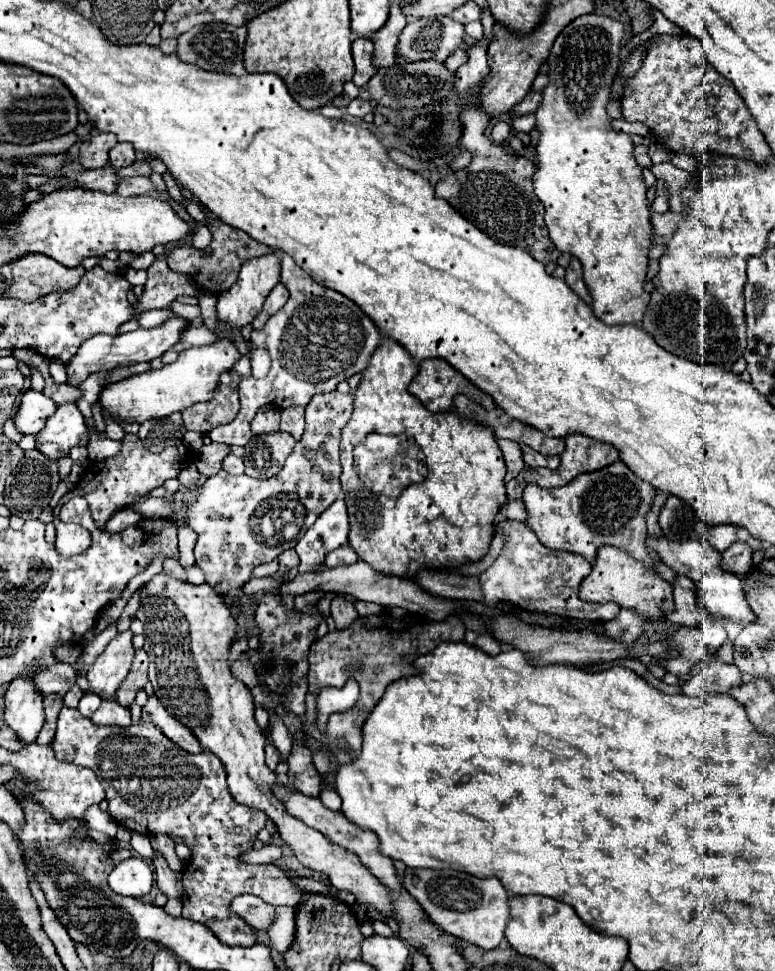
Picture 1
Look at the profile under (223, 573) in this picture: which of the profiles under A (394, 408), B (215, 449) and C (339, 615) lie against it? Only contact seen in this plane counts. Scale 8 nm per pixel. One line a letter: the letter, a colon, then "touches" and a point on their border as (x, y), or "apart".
A: touches (339, 444)
B: touches (214, 473)
C: apart

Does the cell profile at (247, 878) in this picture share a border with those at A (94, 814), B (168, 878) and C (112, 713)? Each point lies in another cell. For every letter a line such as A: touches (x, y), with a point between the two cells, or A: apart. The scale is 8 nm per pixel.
A: touches (112, 817)
B: touches (182, 884)
C: touches (108, 725)

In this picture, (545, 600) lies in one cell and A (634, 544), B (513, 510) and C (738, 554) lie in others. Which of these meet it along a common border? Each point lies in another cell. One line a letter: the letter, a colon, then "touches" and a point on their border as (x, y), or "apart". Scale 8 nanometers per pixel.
A: touches (555, 549)
B: touches (512, 518)
C: apart

